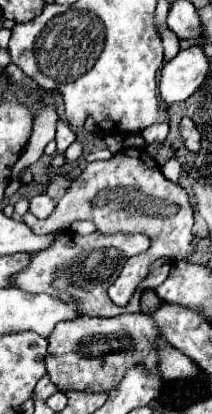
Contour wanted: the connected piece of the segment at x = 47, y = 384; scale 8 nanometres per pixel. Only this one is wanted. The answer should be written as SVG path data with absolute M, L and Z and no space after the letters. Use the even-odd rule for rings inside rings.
M44 376L44 378L36 384L36 388L34 388L36 398L50 398L54 392L56 392L56 386L48 380L48 376Z

